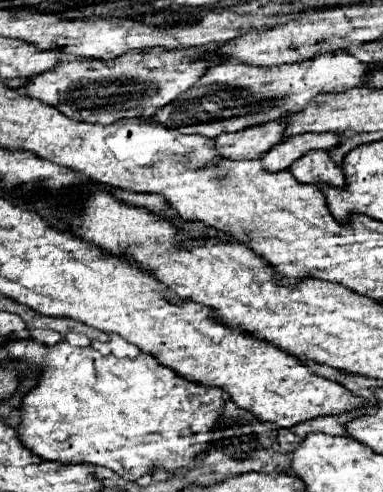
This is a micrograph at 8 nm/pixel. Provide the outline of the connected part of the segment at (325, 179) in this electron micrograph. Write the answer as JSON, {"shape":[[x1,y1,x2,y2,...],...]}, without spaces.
{"shape":[[311,151,299,163,293,163,289,169,299,183,307,185,331,185,331,187,345,187,345,175,341,167,337,167,329,155,323,151]]}

